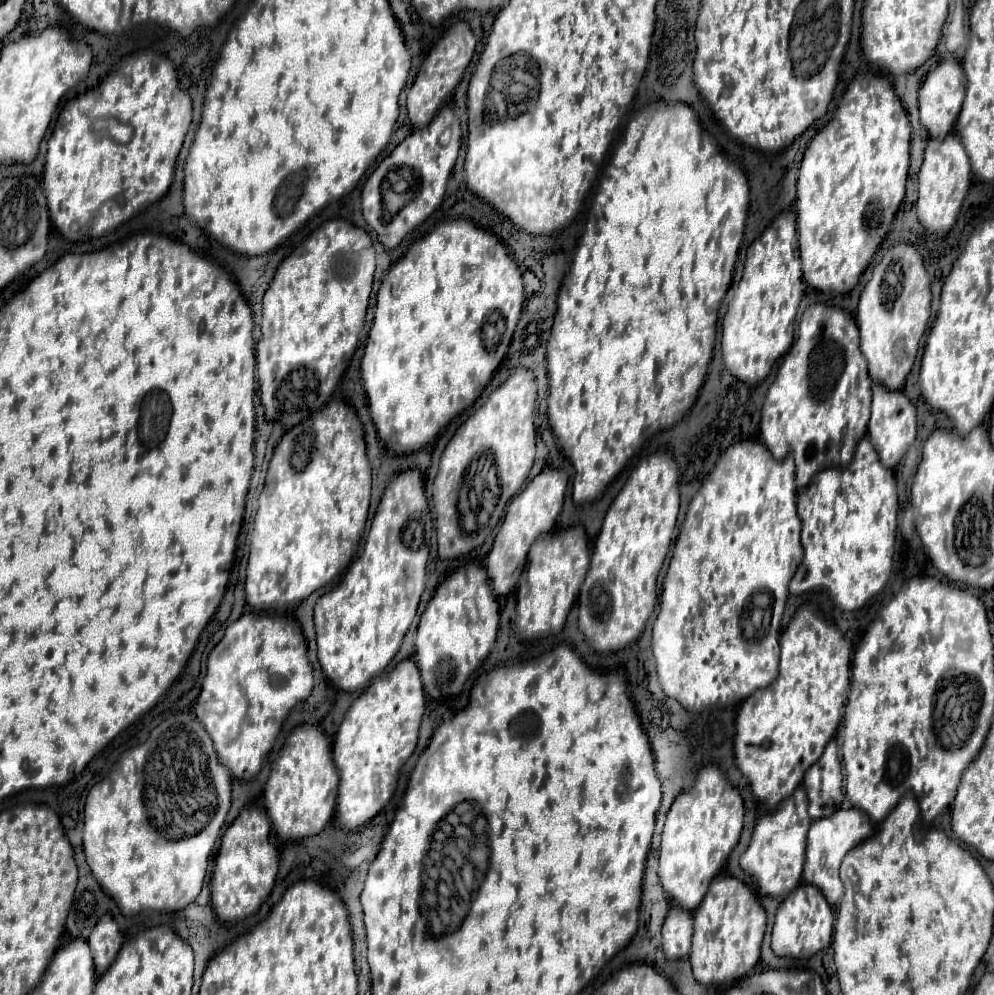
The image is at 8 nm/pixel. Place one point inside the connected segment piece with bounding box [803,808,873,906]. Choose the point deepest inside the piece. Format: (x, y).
(830, 838)

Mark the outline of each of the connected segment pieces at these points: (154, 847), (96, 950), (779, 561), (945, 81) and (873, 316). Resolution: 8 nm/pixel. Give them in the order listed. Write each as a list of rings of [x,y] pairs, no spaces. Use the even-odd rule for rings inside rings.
[[[183,710],[173,714],[171,718],[167,718],[163,724],[159,724],[149,738],[143,742],[143,746],[135,746],[131,750],[125,752],[125,760],[119,760],[109,776],[105,776],[101,782],[97,782],[89,794],[87,794],[87,802],[85,802],[85,820],[83,820],[83,852],[87,858],[87,864],[91,868],[93,878],[101,884],[101,888],[105,890],[107,896],[111,896],[119,908],[123,910],[123,914],[137,914],[141,910],[181,910],[187,904],[195,902],[195,898],[201,892],[203,886],[203,878],[211,860],[211,852],[215,848],[215,842],[219,838],[221,826],[227,818],[229,806],[231,806],[231,774],[229,770],[225,770],[225,766],[221,766],[221,762],[217,760],[217,752],[213,750],[213,742],[207,734],[207,730],[201,726],[201,722],[197,722],[195,714],[191,710]]]
[[[105,914],[105,918],[99,918],[97,926],[93,926],[87,938],[87,944],[91,948],[97,972],[103,974],[109,968],[109,964],[115,960],[123,944],[123,934],[119,932],[119,926],[111,914]]]
[[[749,440],[749,442],[737,442],[737,446],[729,446],[725,454],[717,460],[717,466],[709,472],[709,478],[701,484],[697,494],[693,496],[689,510],[685,514],[685,522],[679,528],[679,536],[673,548],[673,556],[669,562],[669,570],[663,582],[663,594],[659,600],[659,614],[653,624],[653,656],[657,664],[657,674],[659,682],[669,698],[675,698],[685,710],[691,712],[701,712],[707,706],[713,704],[737,704],[745,700],[749,694],[753,694],[757,688],[765,688],[773,682],[777,676],[777,666],[779,666],[779,622],[783,618],[785,602],[787,602],[787,586],[789,580],[793,578],[797,566],[801,564],[803,558],[803,548],[799,542],[801,534],[801,520],[797,518],[797,484],[795,484],[795,464],[793,456],[787,454],[783,460],[775,460],[767,446],[761,440]]]
[[[941,60],[935,70],[931,70],[925,82],[919,88],[919,110],[921,110],[921,124],[927,132],[935,138],[943,138],[951,132],[957,114],[961,110],[961,102],[965,96],[965,72],[957,60]]]
[[[903,242],[903,244],[895,244],[893,248],[887,248],[881,262],[873,268],[871,280],[865,284],[865,288],[859,296],[857,314],[855,314],[855,320],[859,326],[859,336],[861,336],[861,354],[865,356],[869,374],[875,382],[881,382],[889,390],[903,388],[905,378],[915,362],[919,342],[927,330],[929,316],[931,316],[929,274],[927,274],[921,254],[917,252],[917,248],[911,242]]]

